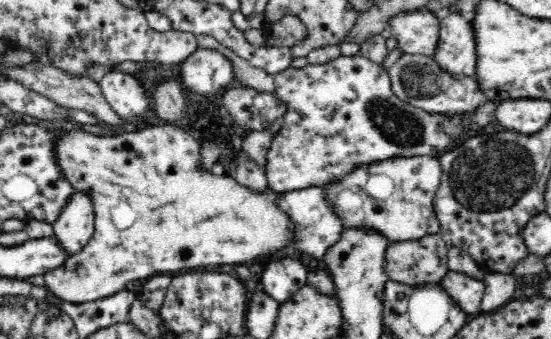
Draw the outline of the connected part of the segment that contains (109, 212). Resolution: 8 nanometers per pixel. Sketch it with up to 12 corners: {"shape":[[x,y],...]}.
{"shape":[[176,124],[56,144],[94,236],[73,304],[289,246],[280,193],[203,169]]}

